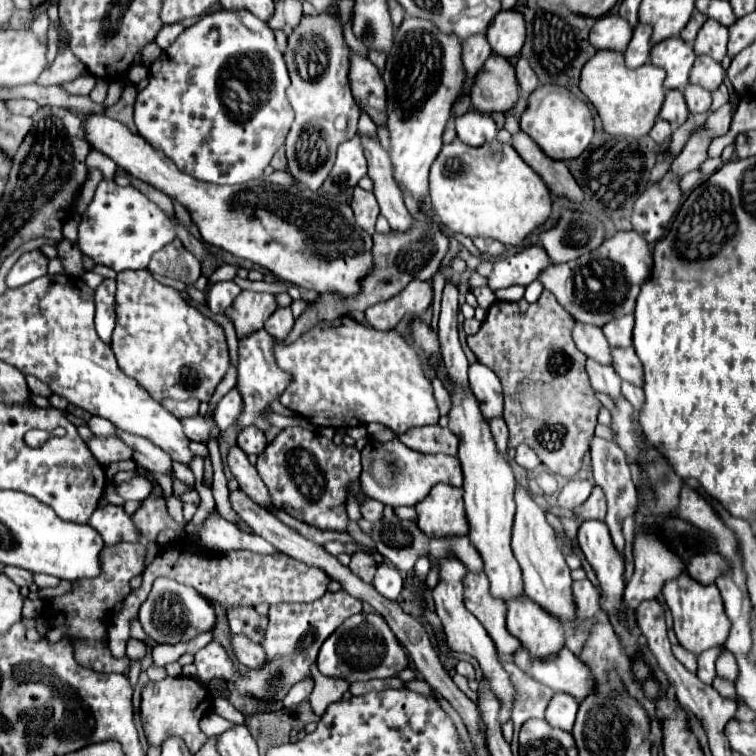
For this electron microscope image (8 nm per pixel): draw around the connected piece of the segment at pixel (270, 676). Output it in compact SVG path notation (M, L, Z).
M345 590L327 592L315 602L309 604L279 604L271 606L269 610L269 626L265 630L265 638L261 642L267 660L265 666L239 670L239 666L231 660L227 650L211 640L205 648L195 654L195 666L203 680L221 678L231 682L241 696L251 696L263 704L277 704L281 702L287 692L301 680L311 676L311 666L317 660L317 652L321 644L345 622L345 618L361 612L361 602Z

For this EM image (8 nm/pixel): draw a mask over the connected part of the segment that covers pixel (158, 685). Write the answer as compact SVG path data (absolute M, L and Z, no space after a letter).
M167 676L161 682L149 682L143 688L143 698L141 698L141 722L147 734L147 740L155 746L161 746L165 738L179 736L185 740L189 752L195 754L207 742L207 736L199 730L199 720L211 710L211 706L213 706L213 700L209 692L193 678Z

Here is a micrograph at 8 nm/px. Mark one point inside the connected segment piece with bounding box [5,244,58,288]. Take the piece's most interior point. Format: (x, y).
(31, 265)

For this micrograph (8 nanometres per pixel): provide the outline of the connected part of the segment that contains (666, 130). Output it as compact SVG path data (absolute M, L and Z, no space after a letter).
M657 118L657 122L655 122L655 126L651 128L651 132L649 132L649 136L655 140L655 142L665 142L669 136L671 136L671 124L669 122L665 122L665 120L661 120L661 118Z

